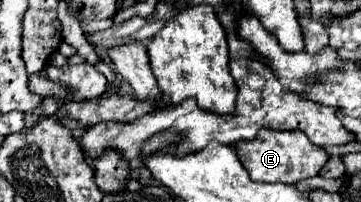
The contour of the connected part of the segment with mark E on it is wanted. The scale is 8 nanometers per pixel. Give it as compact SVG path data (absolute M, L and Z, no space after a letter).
M260 129L260 133L252 141L238 141L234 143L236 155L242 161L244 169L248 171L252 181L266 181L266 183L286 183L294 185L296 181L308 179L318 175L320 167L328 159L328 153L308 141L300 131L274 131L274 129Z

